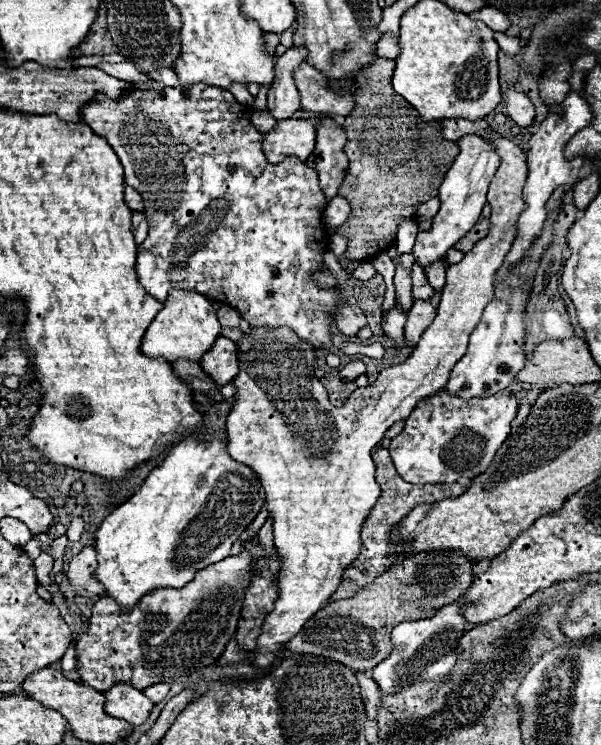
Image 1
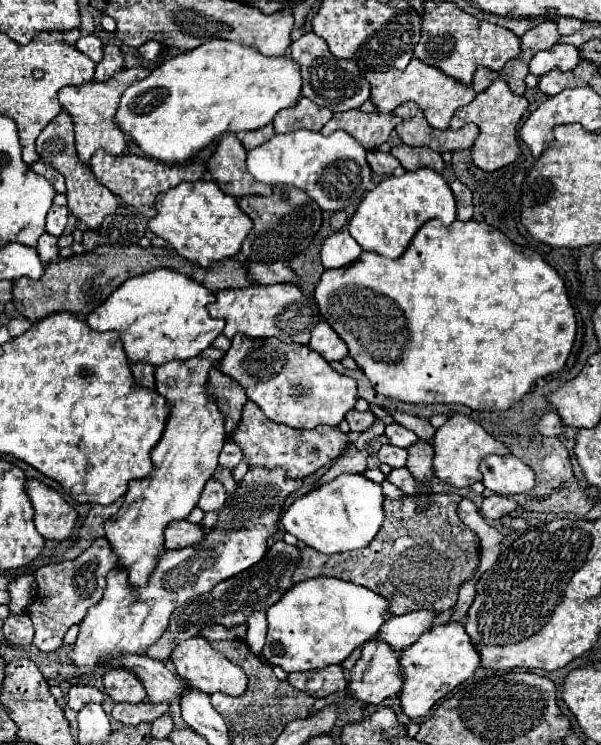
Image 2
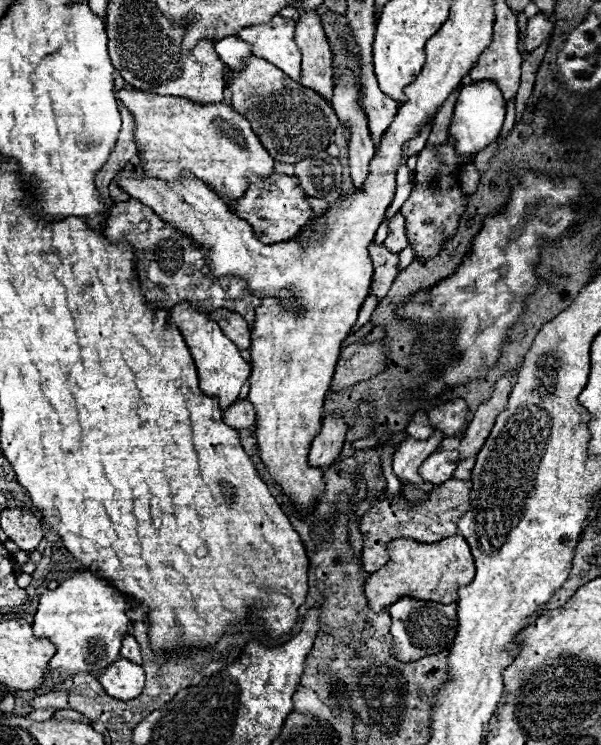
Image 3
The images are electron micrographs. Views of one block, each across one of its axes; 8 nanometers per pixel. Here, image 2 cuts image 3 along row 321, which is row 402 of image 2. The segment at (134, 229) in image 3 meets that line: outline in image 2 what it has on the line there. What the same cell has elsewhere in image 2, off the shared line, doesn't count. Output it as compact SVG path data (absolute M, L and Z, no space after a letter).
M248 400L244 404L240 424L234 428L234 432L228 436L228 440L232 440L234 444L240 446L240 450L244 452L244 460L248 462L250 468L256 468L256 466L262 466L268 470L284 468L286 476L292 480L304 478L308 474L314 474L318 468L332 464L344 452L344 448L350 444L348 434L342 432L340 428L320 426L314 430L294 430L290 426L276 424L276 422L268 420L264 416L264 412L252 400Z

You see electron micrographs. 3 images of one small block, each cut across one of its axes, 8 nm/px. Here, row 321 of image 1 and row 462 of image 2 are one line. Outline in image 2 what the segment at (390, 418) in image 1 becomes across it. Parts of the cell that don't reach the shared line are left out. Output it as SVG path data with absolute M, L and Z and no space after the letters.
M464 414L450 416L448 422L436 430L432 446L434 446L434 472L436 472L436 476L440 480L446 480L448 484L452 484L456 488L472 486L474 482L482 480L478 466L480 466L480 460L484 456L488 456L488 454L500 454L500 456L510 454L510 450L500 440L490 436L480 424L476 424L472 418L468 418Z

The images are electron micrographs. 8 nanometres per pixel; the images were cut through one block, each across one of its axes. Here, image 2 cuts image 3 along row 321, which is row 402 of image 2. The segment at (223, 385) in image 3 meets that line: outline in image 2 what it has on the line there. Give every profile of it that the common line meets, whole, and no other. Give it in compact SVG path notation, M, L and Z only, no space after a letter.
M212 346L206 350L214 350L214 356L210 352L202 352L190 360L168 362L156 368L156 390L172 404L172 408L164 434L152 450L154 472L148 478L132 480L128 484L128 492L124 494L124 504L112 518L106 520L106 540L118 556L118 568L128 572L130 588L142 588L148 584L160 554L166 550L166 526L174 520L184 520L192 512L204 484L212 478L218 466L218 454L226 442L224 418L216 402L208 400L204 392L208 370L222 360L224 352Z

